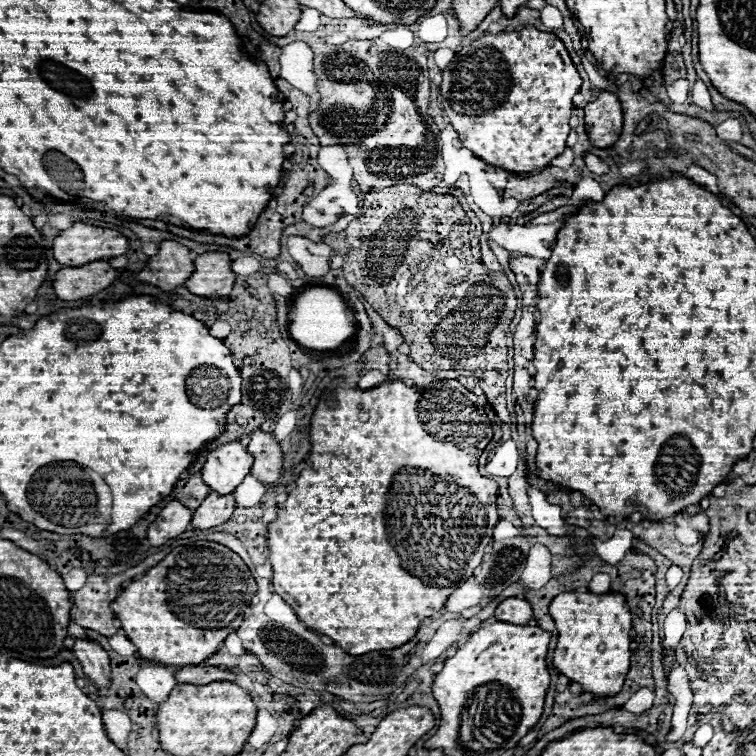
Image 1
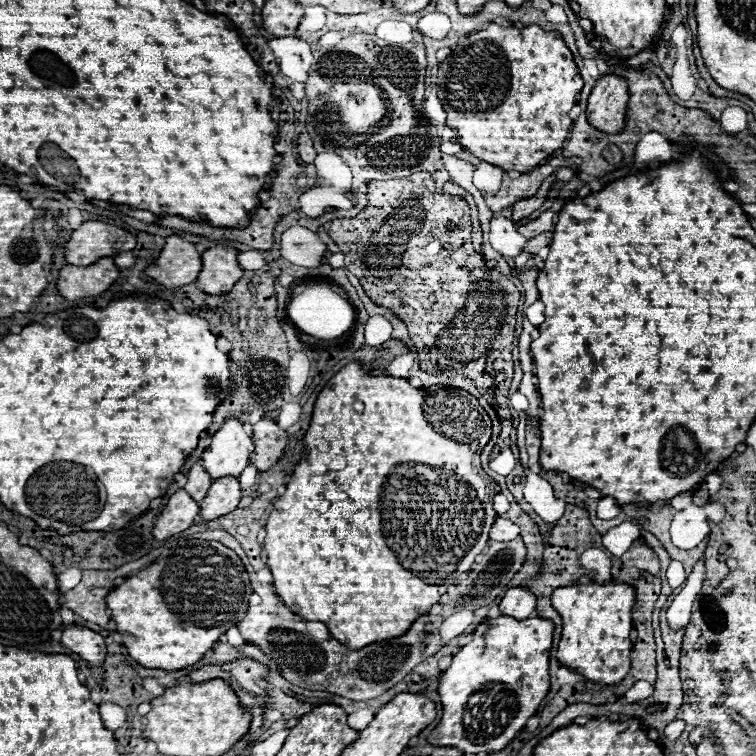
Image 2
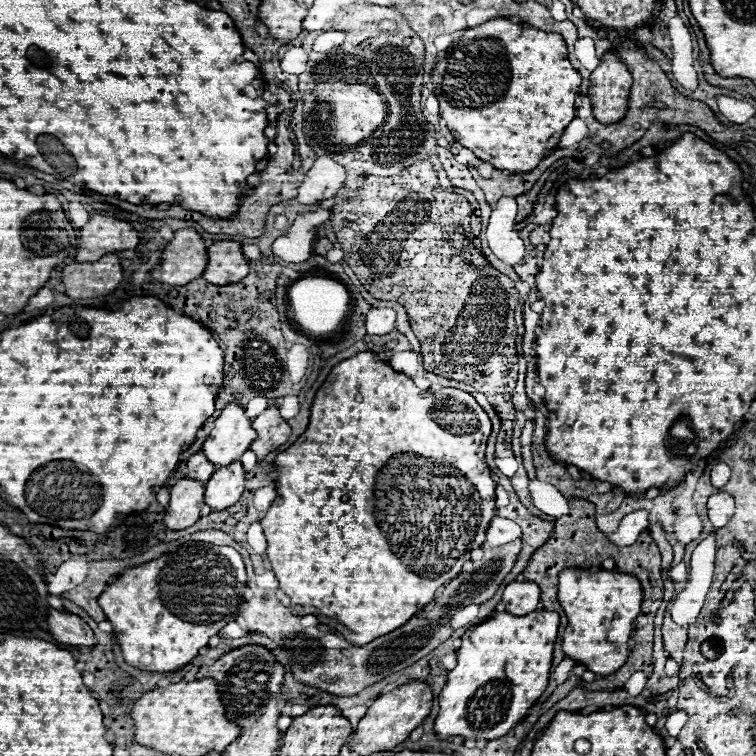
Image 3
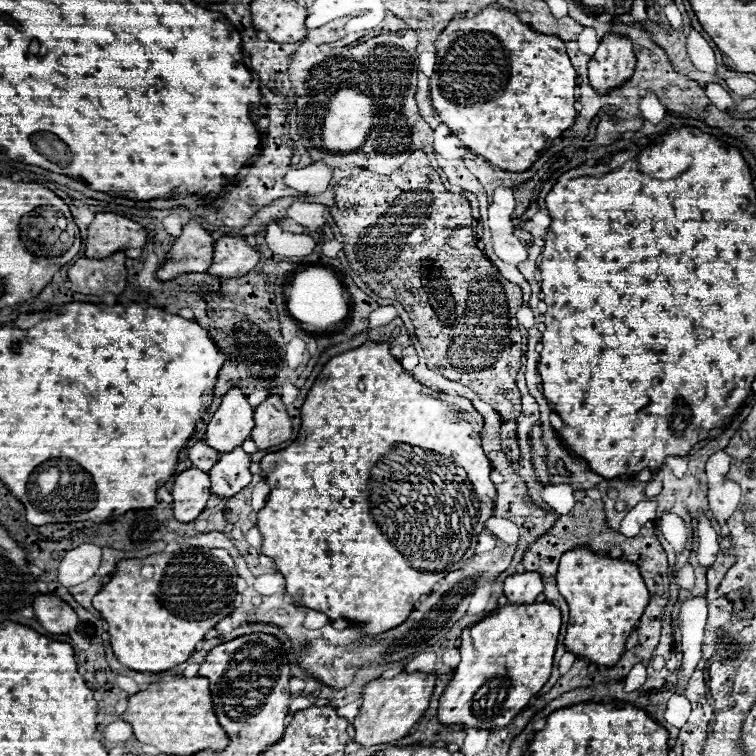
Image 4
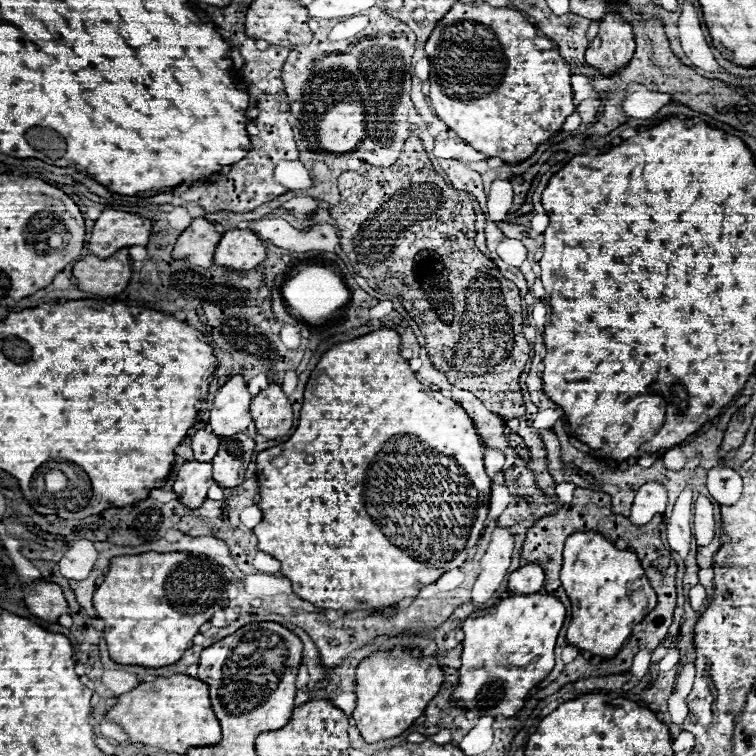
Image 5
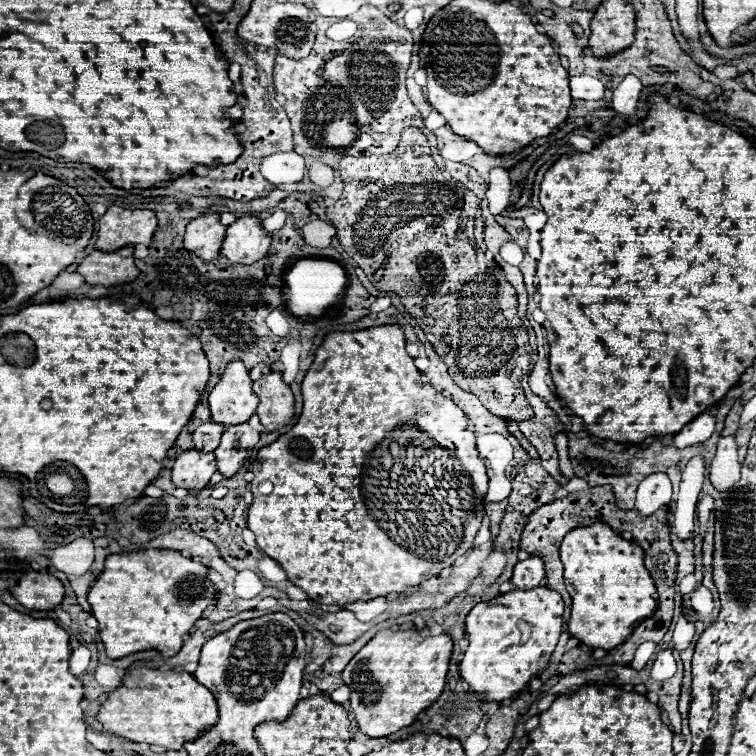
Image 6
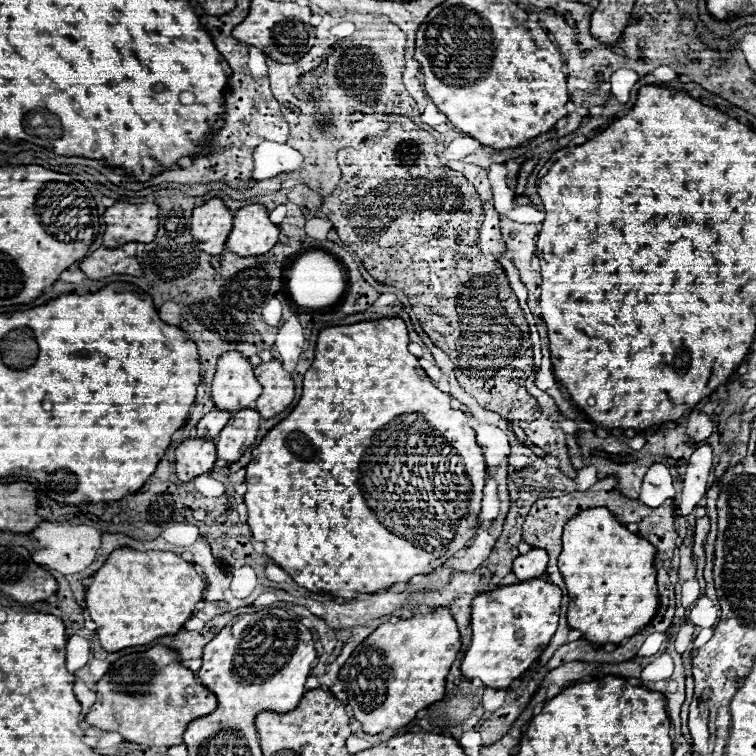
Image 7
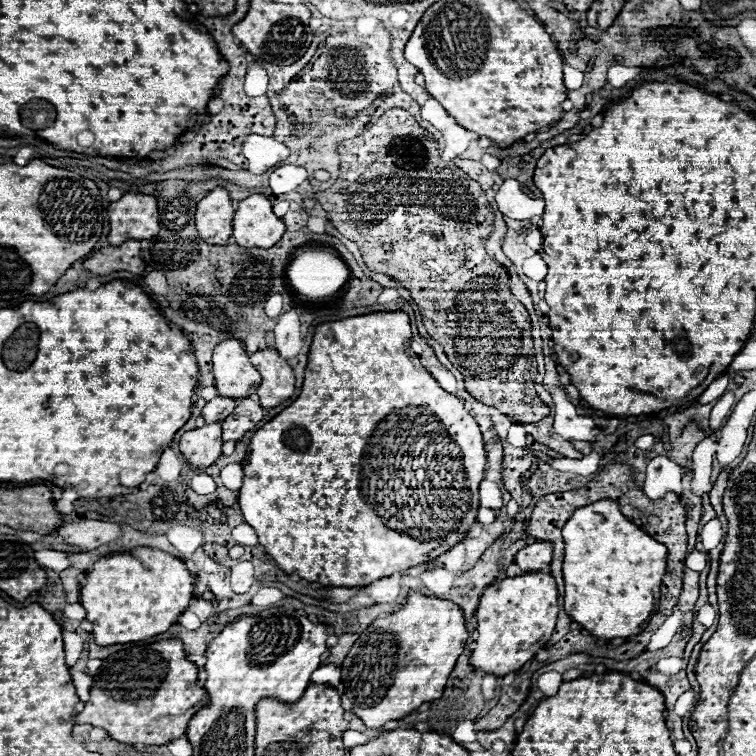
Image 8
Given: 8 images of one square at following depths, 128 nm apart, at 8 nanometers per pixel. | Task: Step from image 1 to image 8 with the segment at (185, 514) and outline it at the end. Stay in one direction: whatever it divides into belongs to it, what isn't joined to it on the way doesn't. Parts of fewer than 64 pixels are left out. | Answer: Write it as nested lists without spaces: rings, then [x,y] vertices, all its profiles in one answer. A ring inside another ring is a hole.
[[[220,422],[206,424],[202,428],[184,432],[180,440],[180,452],[184,454],[192,470],[204,470],[212,466],[222,454],[220,442]]]

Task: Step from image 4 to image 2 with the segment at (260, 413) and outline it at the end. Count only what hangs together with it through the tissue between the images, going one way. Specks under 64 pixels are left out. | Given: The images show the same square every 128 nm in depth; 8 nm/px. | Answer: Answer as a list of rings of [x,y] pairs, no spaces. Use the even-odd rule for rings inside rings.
[[[262,418],[260,422],[254,424],[252,440],[256,450],[252,452],[250,462],[258,468],[258,472],[266,472],[280,460],[288,436],[284,430],[278,428],[274,420]]]

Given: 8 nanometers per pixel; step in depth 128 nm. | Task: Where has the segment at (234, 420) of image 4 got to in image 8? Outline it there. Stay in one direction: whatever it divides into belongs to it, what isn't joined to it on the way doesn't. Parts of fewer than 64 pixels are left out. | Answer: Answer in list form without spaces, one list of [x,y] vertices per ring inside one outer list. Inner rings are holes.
[[[228,340],[214,350],[214,378],[218,394],[224,398],[252,398],[262,382],[238,340]]]

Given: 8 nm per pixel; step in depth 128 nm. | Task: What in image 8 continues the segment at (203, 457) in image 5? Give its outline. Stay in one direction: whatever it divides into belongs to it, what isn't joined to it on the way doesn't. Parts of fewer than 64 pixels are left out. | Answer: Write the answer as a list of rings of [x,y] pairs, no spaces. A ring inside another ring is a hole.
[[[216,396],[214,400],[210,400],[210,402],[202,408],[202,418],[206,420],[206,424],[222,422],[228,414],[232,414],[234,408],[236,408],[236,400]]]

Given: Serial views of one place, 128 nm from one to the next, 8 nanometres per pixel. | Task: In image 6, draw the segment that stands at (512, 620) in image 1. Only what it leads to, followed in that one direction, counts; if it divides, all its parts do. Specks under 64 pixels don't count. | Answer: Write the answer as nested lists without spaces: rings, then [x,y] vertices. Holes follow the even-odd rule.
[[[530,556],[526,560],[520,560],[514,566],[514,576],[512,576],[512,584],[518,590],[532,590],[536,586],[540,586],[542,578],[546,576],[544,572],[544,562],[538,556]]]

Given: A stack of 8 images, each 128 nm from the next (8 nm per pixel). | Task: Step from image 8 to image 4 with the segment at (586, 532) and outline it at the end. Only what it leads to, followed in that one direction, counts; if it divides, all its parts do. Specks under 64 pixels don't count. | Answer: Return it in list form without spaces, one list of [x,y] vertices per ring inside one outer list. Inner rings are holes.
[[[576,548],[560,558],[556,580],[560,594],[570,606],[570,624],[564,646],[576,656],[588,658],[596,666],[616,666],[620,656],[626,652],[624,640],[636,628],[640,614],[650,602],[638,566],[594,554],[588,548]]]

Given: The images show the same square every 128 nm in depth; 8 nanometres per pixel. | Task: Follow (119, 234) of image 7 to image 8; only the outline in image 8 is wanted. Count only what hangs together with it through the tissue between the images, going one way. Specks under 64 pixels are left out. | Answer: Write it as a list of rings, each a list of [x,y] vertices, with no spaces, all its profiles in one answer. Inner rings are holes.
[[[124,194],[108,206],[108,242],[118,246],[126,240],[150,240],[160,230],[158,202],[148,194]]]

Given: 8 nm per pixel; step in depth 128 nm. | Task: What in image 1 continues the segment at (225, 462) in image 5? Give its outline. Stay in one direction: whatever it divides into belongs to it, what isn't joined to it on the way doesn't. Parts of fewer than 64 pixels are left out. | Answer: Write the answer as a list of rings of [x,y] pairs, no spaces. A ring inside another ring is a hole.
[[[208,494],[208,498],[200,504],[200,508],[194,510],[192,516],[192,528],[196,530],[208,530],[214,526],[220,526],[232,518],[236,504],[234,504],[234,494],[218,496],[218,494]]]

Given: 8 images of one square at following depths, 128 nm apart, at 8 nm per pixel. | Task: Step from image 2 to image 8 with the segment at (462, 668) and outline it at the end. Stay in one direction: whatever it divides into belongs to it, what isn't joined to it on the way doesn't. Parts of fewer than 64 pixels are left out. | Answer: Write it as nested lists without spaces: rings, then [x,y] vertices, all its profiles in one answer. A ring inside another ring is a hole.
[[[532,572],[518,578],[506,578],[484,590],[476,608],[478,638],[470,654],[470,664],[484,674],[506,676],[530,662],[550,640],[558,616],[558,590],[550,574]]]

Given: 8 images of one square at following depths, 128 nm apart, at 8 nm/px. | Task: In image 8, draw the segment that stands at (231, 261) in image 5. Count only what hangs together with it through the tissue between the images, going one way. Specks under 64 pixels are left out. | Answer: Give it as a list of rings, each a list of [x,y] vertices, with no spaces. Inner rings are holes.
[[[254,194],[238,204],[234,214],[234,242],[244,248],[272,248],[284,234],[286,226],[274,216],[266,196]]]

